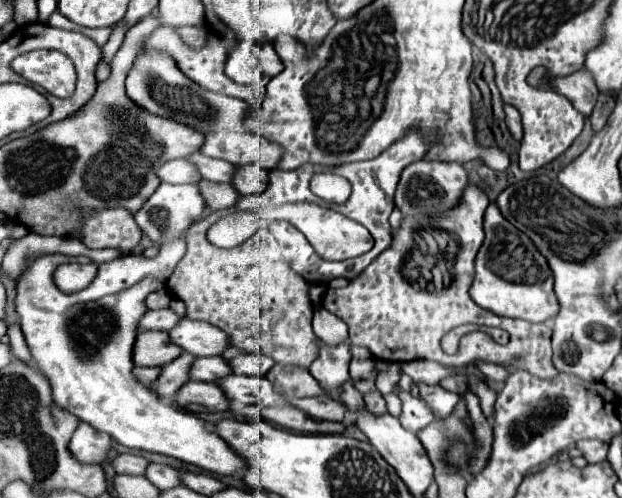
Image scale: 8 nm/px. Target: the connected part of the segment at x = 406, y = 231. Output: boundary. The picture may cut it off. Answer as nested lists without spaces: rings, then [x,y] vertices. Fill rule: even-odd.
[[[467,184],[463,188],[461,200],[447,212],[437,214],[413,214],[403,216],[397,230],[393,230],[391,246],[373,260],[357,278],[353,278],[345,288],[327,292],[323,296],[323,306],[339,316],[349,326],[349,342],[353,346],[367,348],[375,358],[387,362],[411,362],[411,360],[435,360],[441,364],[467,366],[471,360],[449,356],[441,348],[441,338],[461,324],[485,324],[497,326],[509,332],[509,344],[505,346],[505,356],[487,358],[495,364],[511,364],[515,368],[525,368],[535,376],[555,376],[557,370],[551,364],[551,326],[549,324],[531,324],[525,320],[497,316],[489,310],[479,308],[475,302],[467,302],[467,292],[473,282],[473,260],[483,242],[483,212],[489,204],[489,198],[483,188]]]

